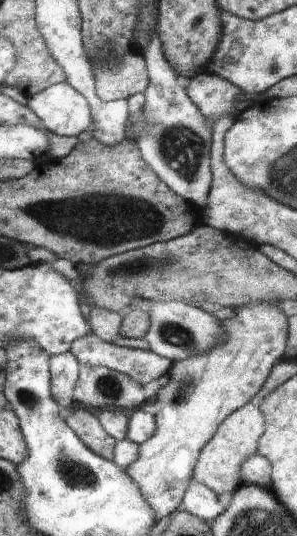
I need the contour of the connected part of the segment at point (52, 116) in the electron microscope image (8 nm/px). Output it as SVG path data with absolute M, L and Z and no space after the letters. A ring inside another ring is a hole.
M67 82L49 86L26 101L42 126L55 135L77 137L91 126L87 99Z

